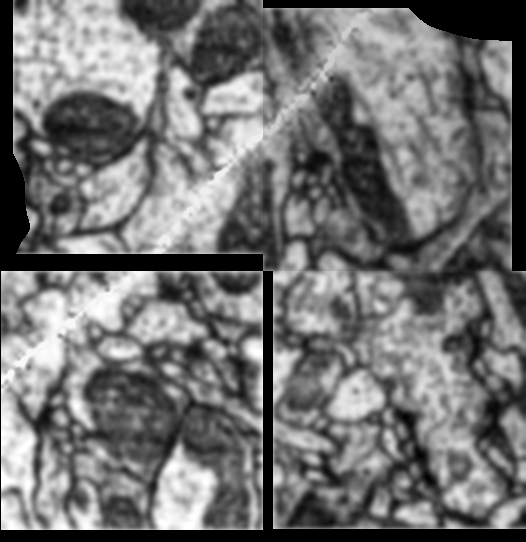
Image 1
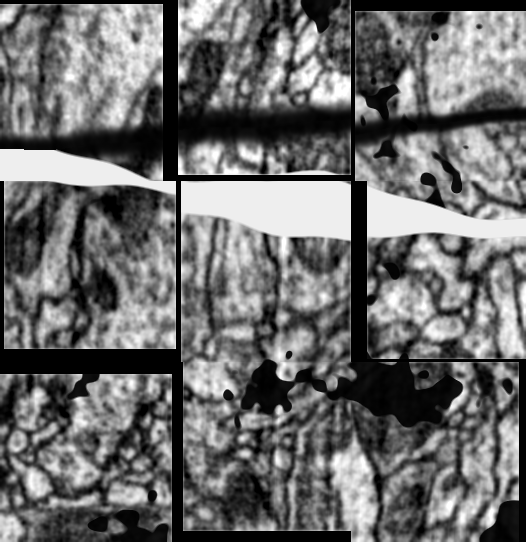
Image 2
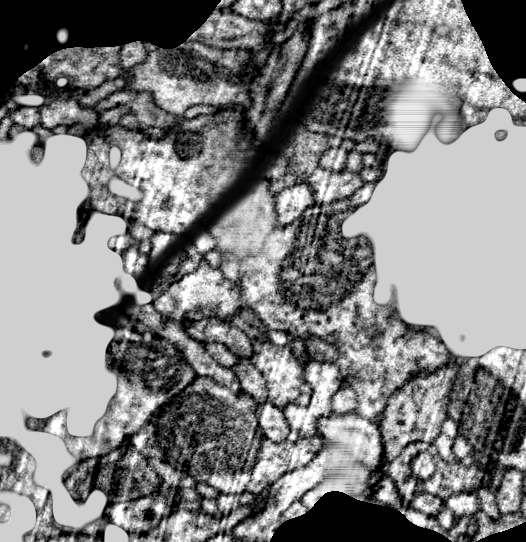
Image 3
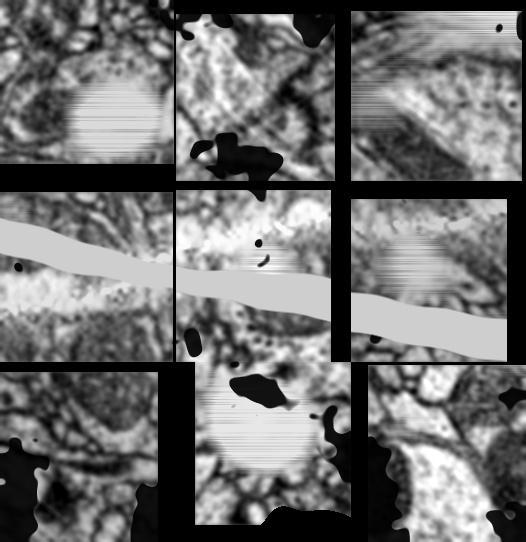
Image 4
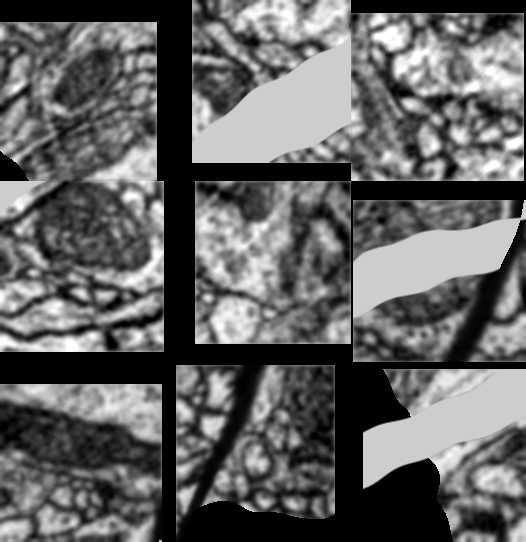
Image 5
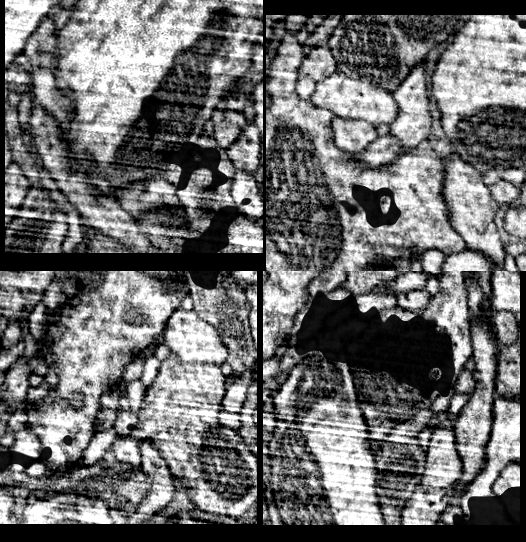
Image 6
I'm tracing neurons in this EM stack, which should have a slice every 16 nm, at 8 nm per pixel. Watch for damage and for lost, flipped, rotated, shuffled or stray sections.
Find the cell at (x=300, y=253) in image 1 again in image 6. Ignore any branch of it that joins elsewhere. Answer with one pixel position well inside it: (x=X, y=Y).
(x=245, y=189)

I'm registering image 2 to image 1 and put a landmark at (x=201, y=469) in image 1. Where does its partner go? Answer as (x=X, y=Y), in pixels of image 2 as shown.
(x=346, y=453)

